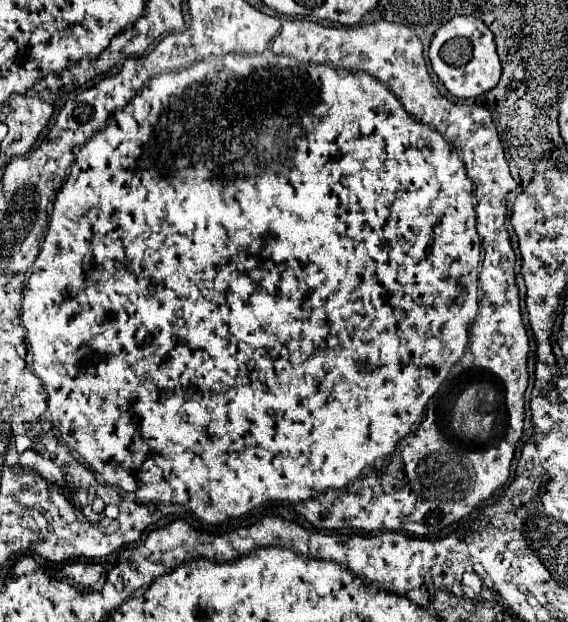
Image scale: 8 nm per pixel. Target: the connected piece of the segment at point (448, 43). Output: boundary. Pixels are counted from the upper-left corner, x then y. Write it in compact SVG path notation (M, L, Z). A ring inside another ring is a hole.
M456 16L438 28L430 44L430 62L446 90L456 98L472 98L492 90L502 74L502 66L496 54L494 36L488 26L474 16Z

